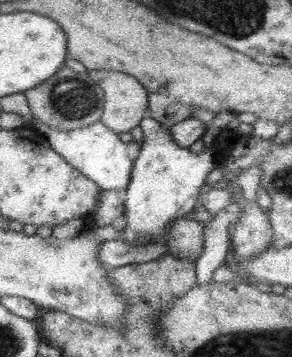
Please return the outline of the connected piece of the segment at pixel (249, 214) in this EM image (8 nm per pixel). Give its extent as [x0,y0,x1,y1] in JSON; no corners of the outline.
[230,188,272,262]

